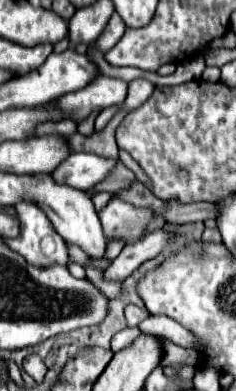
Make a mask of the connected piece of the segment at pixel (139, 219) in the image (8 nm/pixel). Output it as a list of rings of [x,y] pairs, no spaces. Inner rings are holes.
[[[113,195],[111,201],[97,215],[103,225],[103,233],[107,241],[123,239],[125,245],[139,241],[145,235],[149,221],[155,217],[153,209],[135,207],[117,195]]]

